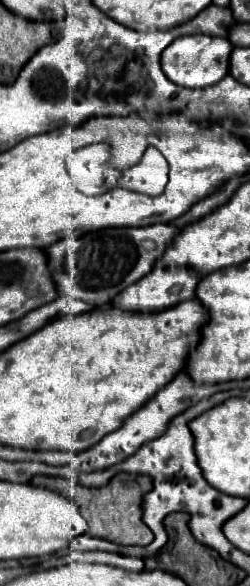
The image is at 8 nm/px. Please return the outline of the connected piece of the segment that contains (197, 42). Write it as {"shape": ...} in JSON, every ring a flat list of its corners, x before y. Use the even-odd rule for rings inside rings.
{"shape":[[181,36,171,46,167,46,161,54,161,68,165,76,183,88,207,88,217,84,221,78,227,76,229,66,229,54,233,46,229,46,227,38,215,38,215,36]]}

